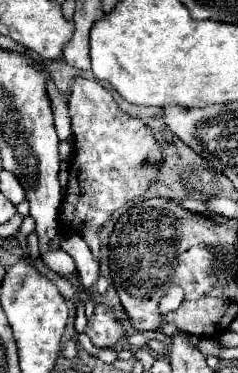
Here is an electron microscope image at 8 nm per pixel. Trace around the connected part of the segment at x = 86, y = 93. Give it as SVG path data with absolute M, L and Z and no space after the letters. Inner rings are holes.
M78 77L74 81L72 95L70 95L70 123L72 123L72 133L76 137L76 147L74 147L76 151L74 151L74 159L70 161L70 179L68 179L68 185L66 185L68 191L62 203L60 227L64 233L82 235L84 241L90 245L94 257L100 259L98 233L102 225L112 217L114 211L118 211L130 199L140 197L158 179L156 173L160 169L162 151L152 131L140 119L130 117L122 109L118 109L112 93L92 77Z

